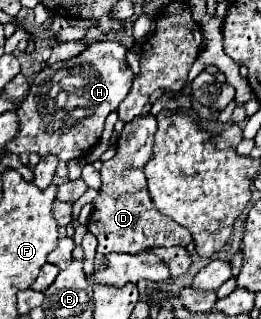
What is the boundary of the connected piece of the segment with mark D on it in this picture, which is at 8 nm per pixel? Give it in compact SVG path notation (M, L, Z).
M136 118L124 124L120 142L116 146L116 156L102 164L102 186L100 194L92 202L92 214L88 220L88 230L98 240L98 252L122 252L122 254L140 254L150 248L170 248L186 246L192 242L192 236L182 226L176 226L172 218L164 216L152 202L146 186L144 166L152 158L152 144L156 132L156 118Z

